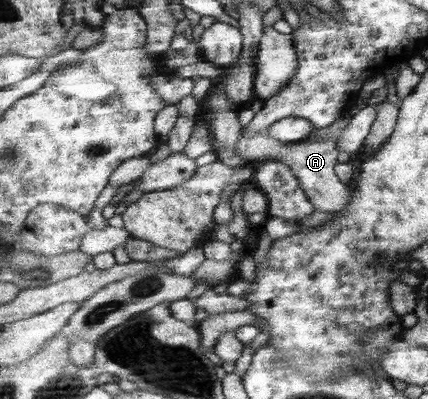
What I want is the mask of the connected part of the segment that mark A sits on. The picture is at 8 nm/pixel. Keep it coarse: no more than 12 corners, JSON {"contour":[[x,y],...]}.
{"contour":[[349,113],[326,139],[283,142],[271,129],[237,144],[245,163],[283,161],[315,210],[349,209],[353,190],[337,175]]}

